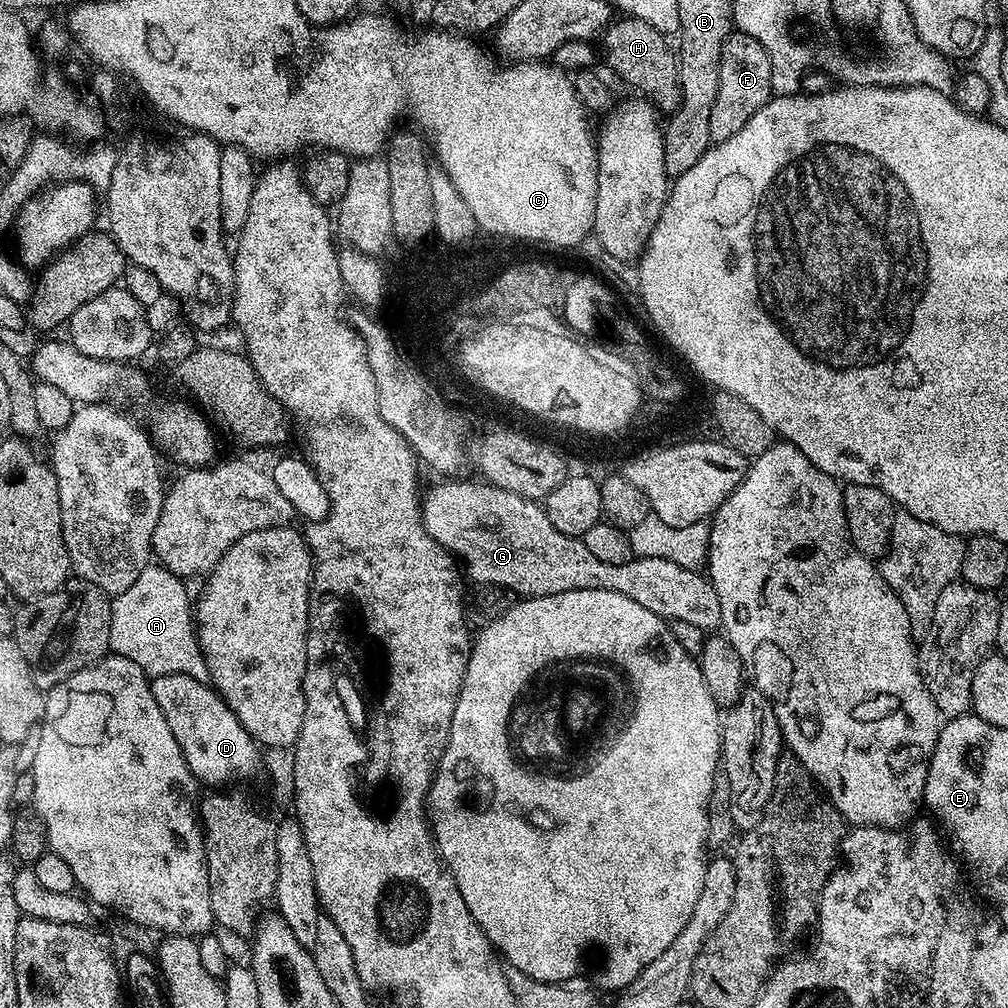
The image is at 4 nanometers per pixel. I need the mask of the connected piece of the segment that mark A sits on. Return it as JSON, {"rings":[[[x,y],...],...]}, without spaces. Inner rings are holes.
{"rings":[[[146,566],[134,578],[134,582],[126,590],[115,593],[108,613],[108,642],[111,651],[122,658],[130,658],[134,666],[144,671],[145,676],[155,678],[166,674],[186,674],[195,680],[204,680],[208,675],[208,667],[204,655],[200,652],[200,644],[196,640],[193,621],[184,613],[184,603],[188,594],[184,590],[185,581],[175,576],[169,568],[163,566]]]}

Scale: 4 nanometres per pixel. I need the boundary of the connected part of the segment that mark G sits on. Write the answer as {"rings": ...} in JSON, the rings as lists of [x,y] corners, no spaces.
{"rings":[[[468,478],[449,479],[440,483],[444,484],[423,497],[424,528],[442,547],[458,558],[466,569],[469,581],[477,580],[480,586],[502,588],[520,598],[562,594],[570,590],[614,590],[618,594],[626,594],[626,598],[634,598],[638,606],[654,610],[654,614],[669,622],[690,622],[690,626],[705,630],[721,627],[720,596],[707,575],[697,569],[678,566],[678,562],[653,556],[636,556],[630,562],[621,564],[601,562],[599,558],[594,558],[594,554],[590,554],[590,550],[586,550],[583,539],[554,530],[550,518],[535,500],[495,488],[489,482],[471,484]]]}

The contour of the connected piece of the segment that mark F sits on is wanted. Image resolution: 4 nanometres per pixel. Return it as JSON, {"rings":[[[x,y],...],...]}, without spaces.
{"rings":[[[733,31],[721,54],[718,92],[710,112],[710,140],[719,142],[738,134],[738,130],[742,130],[742,126],[746,126],[746,122],[750,122],[750,118],[754,118],[754,114],[762,110],[762,106],[773,96],[770,54],[766,54],[758,38],[750,38],[750,34],[745,32]]]}

